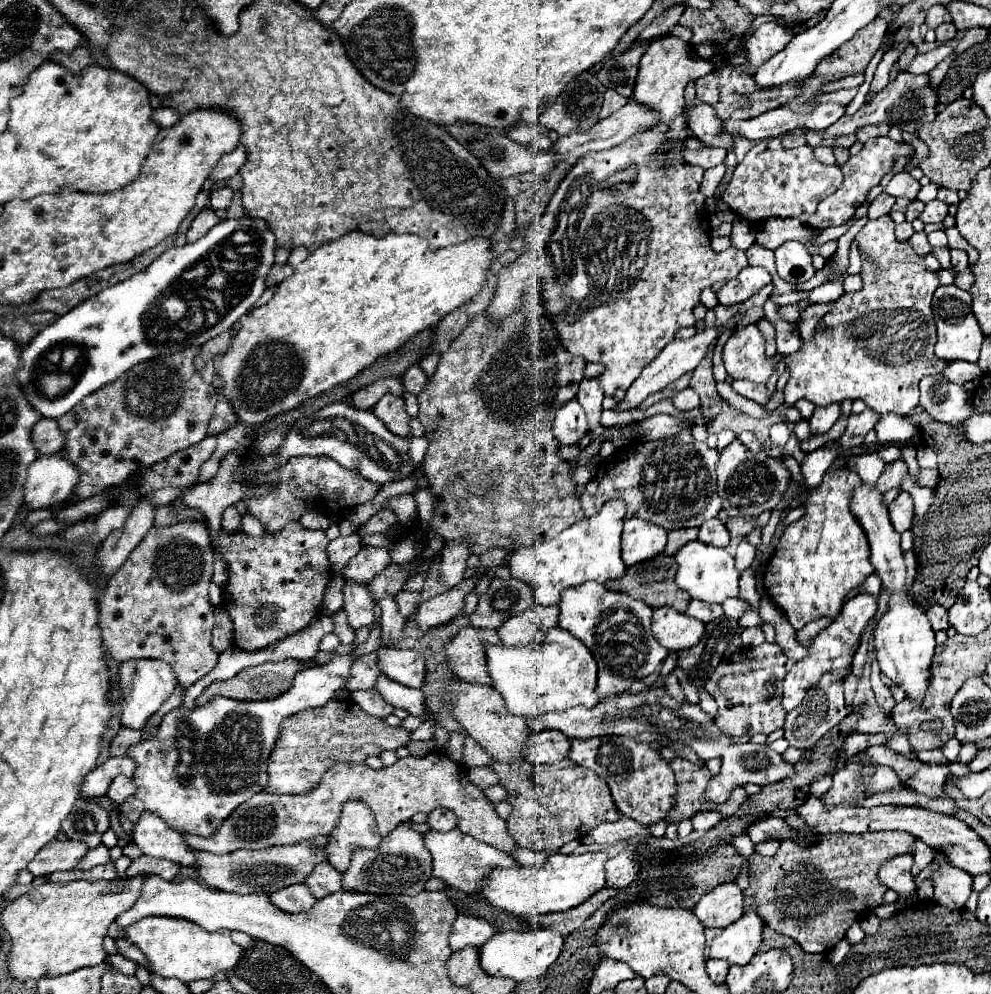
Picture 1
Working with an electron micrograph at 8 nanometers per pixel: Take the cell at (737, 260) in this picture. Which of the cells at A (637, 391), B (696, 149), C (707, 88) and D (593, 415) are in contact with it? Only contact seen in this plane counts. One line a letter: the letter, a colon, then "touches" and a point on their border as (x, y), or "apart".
A: touches (648, 363)
B: touches (687, 162)
C: touches (704, 75)
D: touches (599, 386)

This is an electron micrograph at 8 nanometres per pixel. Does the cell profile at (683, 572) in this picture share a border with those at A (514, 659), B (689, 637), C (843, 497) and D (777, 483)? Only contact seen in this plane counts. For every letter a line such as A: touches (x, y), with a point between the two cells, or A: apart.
A: apart
B: apart
C: apart
D: apart

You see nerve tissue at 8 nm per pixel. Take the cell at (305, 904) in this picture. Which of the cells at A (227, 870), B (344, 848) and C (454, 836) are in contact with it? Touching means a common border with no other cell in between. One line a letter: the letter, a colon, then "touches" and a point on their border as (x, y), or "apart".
A: touches (286, 886)
B: apart
C: apart

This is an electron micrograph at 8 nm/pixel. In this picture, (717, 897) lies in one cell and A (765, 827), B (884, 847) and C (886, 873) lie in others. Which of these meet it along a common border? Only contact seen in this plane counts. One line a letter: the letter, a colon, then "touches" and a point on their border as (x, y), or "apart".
A: apart
B: touches (743, 901)
C: apart

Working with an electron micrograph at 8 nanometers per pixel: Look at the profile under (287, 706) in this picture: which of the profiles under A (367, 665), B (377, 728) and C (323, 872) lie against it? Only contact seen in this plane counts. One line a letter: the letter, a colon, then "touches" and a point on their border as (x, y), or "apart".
A: touches (348, 675)
B: touches (279, 734)
C: apart

